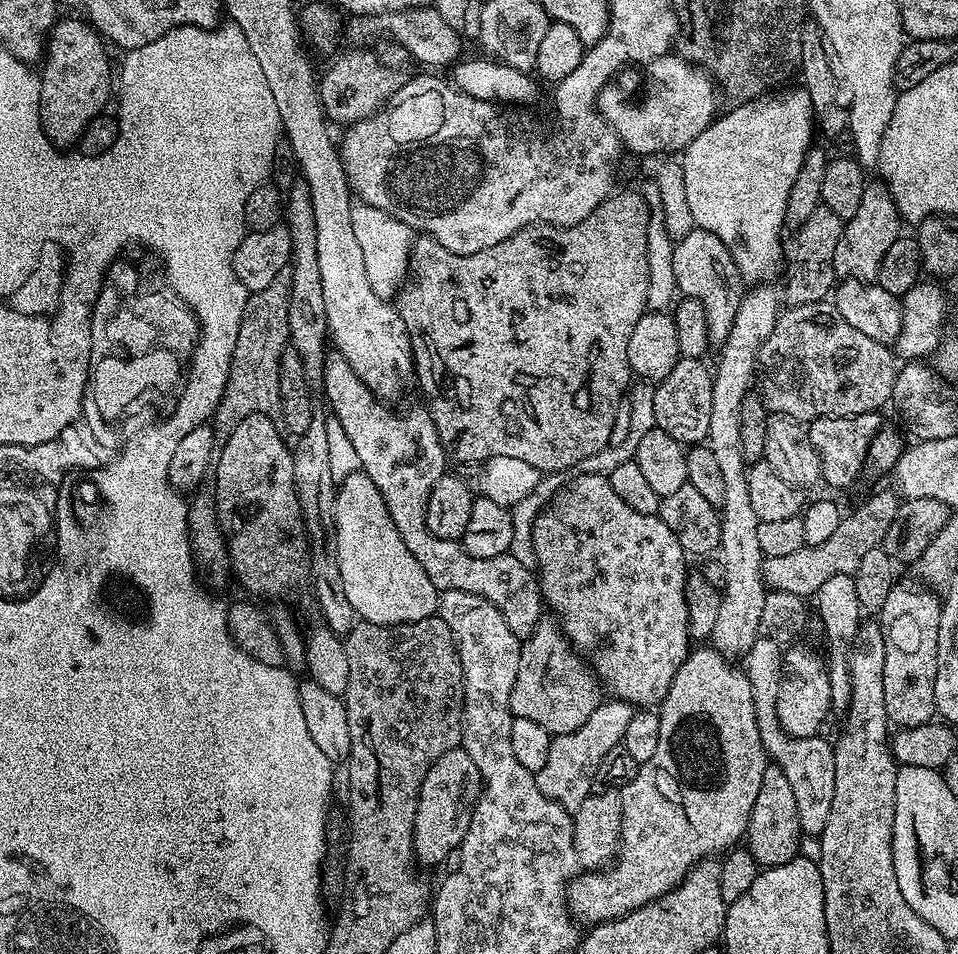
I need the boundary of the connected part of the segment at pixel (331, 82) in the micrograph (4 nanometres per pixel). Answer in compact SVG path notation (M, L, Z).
M360 48L357 52L348 52L338 57L324 76L322 74L319 77L320 103L324 105L329 121L337 120L341 126L357 124L359 120L365 120L385 107L389 98L395 97L409 83L407 80L406 73L396 68L387 68L374 53Z

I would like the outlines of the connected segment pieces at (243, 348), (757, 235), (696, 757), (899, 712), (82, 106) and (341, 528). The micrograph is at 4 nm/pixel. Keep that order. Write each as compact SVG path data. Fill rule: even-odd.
M281 274L266 286L266 290L251 293L248 305L238 326L238 342L234 346L232 365L224 396L214 413L215 419L225 426L231 426L244 416L257 412L279 421L280 391L278 390L278 362L284 349L289 347L288 302L292 290L292 277Z
M788 86L775 94L765 94L758 100L748 100L745 104L729 107L725 116L724 113L717 115L708 128L702 130L702 134L698 134L682 153L686 198L693 225L722 238L741 277L748 282L767 281L764 279L779 264L781 267L780 228L785 227L786 198L790 198L790 186L794 186L794 178L798 178L798 170L802 170L802 162L814 144L814 117L810 94L803 86L792 87Z
M711 646L697 648L700 648L697 652L696 649L689 651L686 662L682 664L678 674L674 676L674 682L670 684L670 690L666 694L666 698L658 706L660 714L658 750L654 750L650 762L640 765L636 777L619 789L622 806L624 807L624 821L620 831L620 850L614 863L607 870L581 871L568 883L568 910L581 925L595 926L603 924L606 920L616 920L627 914L627 912L633 912L650 902L654 902L662 894L669 892L670 889L677 888L684 881L688 871L696 867L701 860L707 860L717 854L727 853L745 839L748 823L750 822L750 810L754 810L754 798L758 798L758 789L762 787L762 774L770 766L768 751L764 749L762 734L758 732L758 718L754 714L754 690L750 690L750 678L747 673L737 665L735 668L731 664L733 661L727 655L717 652Z
M919 582L893 583L886 606L878 613L884 635L886 662L882 666L882 687L886 714L897 729L929 723L937 715L934 678L938 674L938 626L942 600L932 589Z
M57 19L52 31L49 32L46 41L46 55L43 57L44 72L40 77L40 121L44 127L44 133L52 139L53 144L65 146L75 145L86 126L96 116L105 111L108 99L114 96L114 64L108 61L106 41L87 19L64 20Z
M362 470L350 474L345 480L339 481L336 490L336 501L333 506L333 522L335 524L338 567L341 570L342 590L350 600L355 615L365 624L413 624L422 622L422 618L437 615L440 597L430 578L426 578L426 570L406 550L406 542L402 542L402 534L394 530L394 518L390 518L390 510L386 510L386 502L370 482L370 478Z

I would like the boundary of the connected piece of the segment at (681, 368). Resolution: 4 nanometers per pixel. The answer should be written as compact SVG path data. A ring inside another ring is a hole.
M681 357L664 380L659 381L654 394L654 416L656 427L669 434L680 444L695 446L708 436L711 419L711 395L713 373L703 359Z

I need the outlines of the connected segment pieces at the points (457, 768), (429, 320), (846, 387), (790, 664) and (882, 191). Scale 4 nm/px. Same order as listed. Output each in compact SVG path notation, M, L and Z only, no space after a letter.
M462 746L442 754L442 758L432 763L430 770L426 770L426 778L422 778L412 827L412 845L417 865L443 865L449 852L460 847L466 838L466 830L470 830L472 811L481 796L478 766L474 766L474 758L470 758Z
M638 190L632 192L613 191L612 195L604 200L596 209L594 214L590 214L586 218L582 218L582 222L578 222L569 228L558 228L551 224L534 224L531 228L523 228L514 233L510 238L506 238L506 242L498 242L498 246L490 246L486 250L482 250L478 254L466 254L459 256L450 250L443 248L433 236L420 234L415 237L412 245L412 259L410 261L411 282L405 283L400 291L394 297L396 309L400 312L402 322L406 322L406 330L410 334L410 342L412 343L412 359L414 361L414 376L420 380L420 388L428 395L426 401L427 407L432 413L432 421L438 430L438 438L444 443L445 453L449 457L452 456L460 464L476 464L501 456L502 458L518 458L522 462L530 462L530 466L534 466L541 474L548 472L564 472L567 468L572 468L575 464L583 465L594 454L598 454L603 448L612 444L612 431L614 430L614 422L616 416L622 410L622 397L629 391L630 385L633 383L634 377L632 368L628 364L626 358L626 345L630 343L630 334L634 334L634 326L638 326L638 318L642 318L648 308L648 299L646 298L646 286L648 285L648 267L646 266L646 242L648 241L648 223L650 222L650 214L646 206L646 198Z
M819 300L806 306L788 306L781 311L780 316L776 319L774 330L770 330L770 338L766 338L766 342L762 342L760 347L758 395L764 401L769 413L778 416L789 416L801 422L811 422L818 418L830 418L831 416L857 416L858 414L883 409L883 404L887 405L891 401L897 371L898 360L889 345L879 344L873 338L868 338L865 334L862 334L861 331L854 330L850 323L843 320L834 303Z
M793 643L785 651L784 677L778 690L778 722L782 722L782 730L786 730L786 734L798 738L817 735L824 719L829 718L832 711L830 678L825 657L819 656L814 649L807 648L802 643Z
M865 187L862 203L854 218L850 218L844 225L842 238L838 238L838 246L834 250L834 270L837 277L852 277L863 282L875 281L882 262L882 254L894 246L894 242L902 235L902 221L896 203L887 187Z

